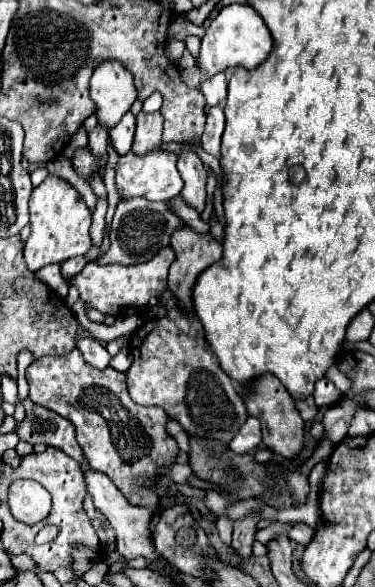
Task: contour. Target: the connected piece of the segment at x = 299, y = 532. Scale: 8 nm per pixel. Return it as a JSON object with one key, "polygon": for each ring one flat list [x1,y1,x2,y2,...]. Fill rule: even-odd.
{"polygon":[[292,523,290,531,288,531,288,537,290,537,290,539,294,539,296,543,304,545,304,547,310,543,312,535,314,535,314,529,312,529,312,527,308,527,308,525,304,525,304,523]]}

